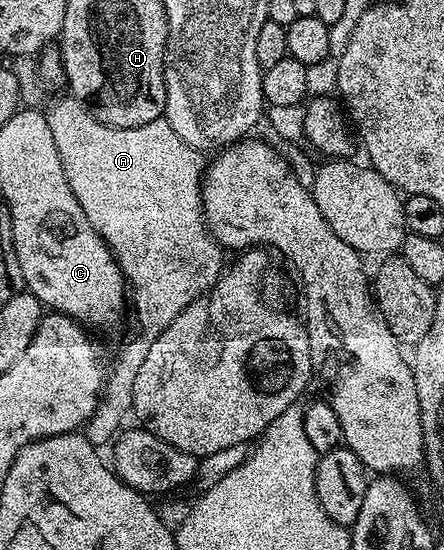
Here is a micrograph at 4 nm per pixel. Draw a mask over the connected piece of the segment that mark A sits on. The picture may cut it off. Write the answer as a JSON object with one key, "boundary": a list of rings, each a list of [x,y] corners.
{"boundary":[[[71,97],[56,99],[46,107],[50,133],[54,133],[56,154],[60,156],[68,187],[78,197],[86,221],[104,238],[104,243],[112,250],[124,282],[130,288],[130,311],[136,314],[140,326],[140,339],[136,339],[120,355],[120,364],[111,368],[106,379],[106,394],[97,404],[82,434],[96,448],[104,449],[115,440],[125,426],[124,418],[133,414],[134,377],[152,342],[165,331],[186,305],[212,290],[226,267],[225,252],[219,243],[208,234],[202,218],[200,184],[206,170],[206,159],[195,147],[188,146],[174,133],[167,118],[161,117],[146,125],[137,127],[111,127],[98,121],[83,103]]]}

